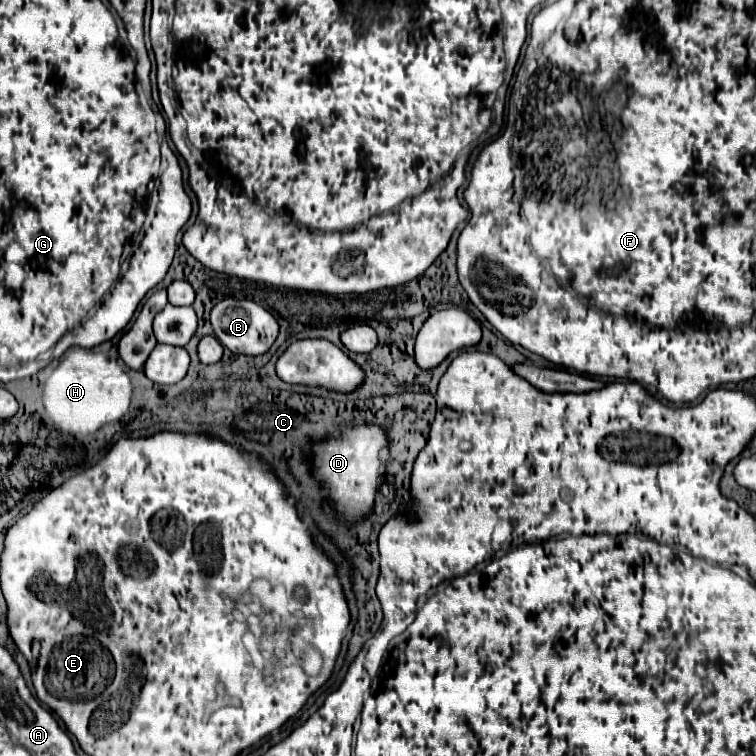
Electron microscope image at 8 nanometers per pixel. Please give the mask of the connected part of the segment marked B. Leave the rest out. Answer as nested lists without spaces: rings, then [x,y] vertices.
[[[224,299],[214,305],[210,321],[218,341],[224,343],[232,353],[240,353],[240,355],[264,355],[274,345],[280,331],[276,317],[254,301]]]

